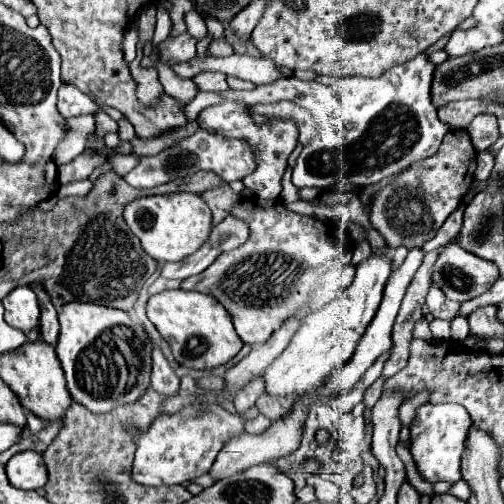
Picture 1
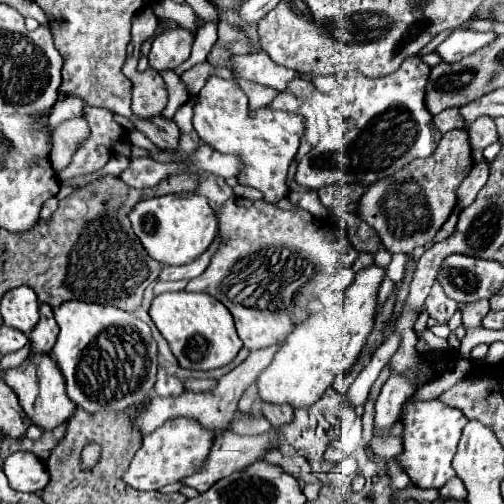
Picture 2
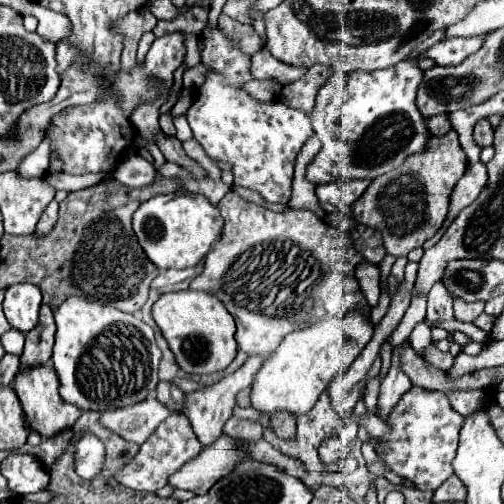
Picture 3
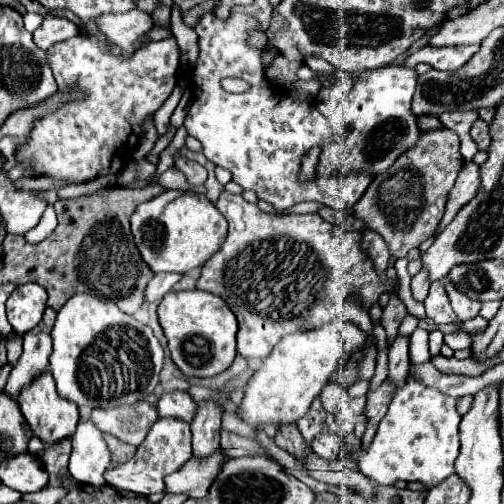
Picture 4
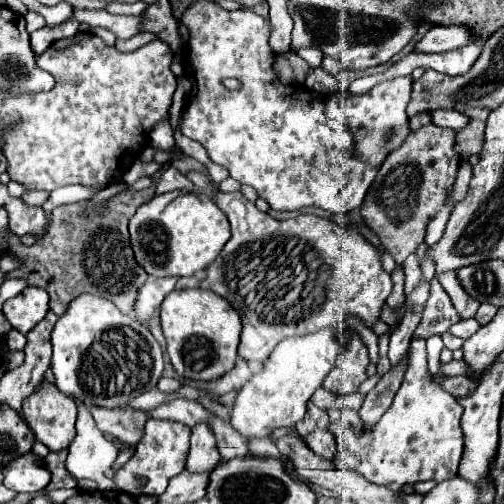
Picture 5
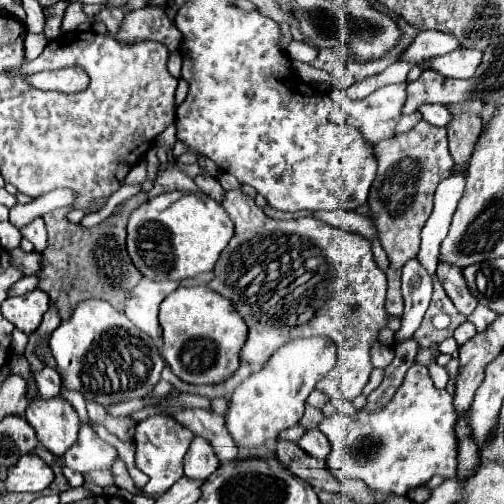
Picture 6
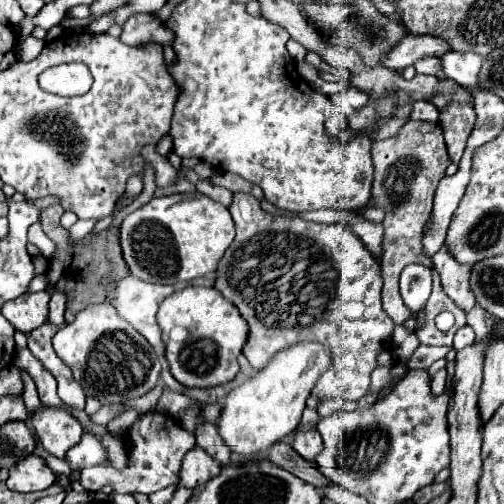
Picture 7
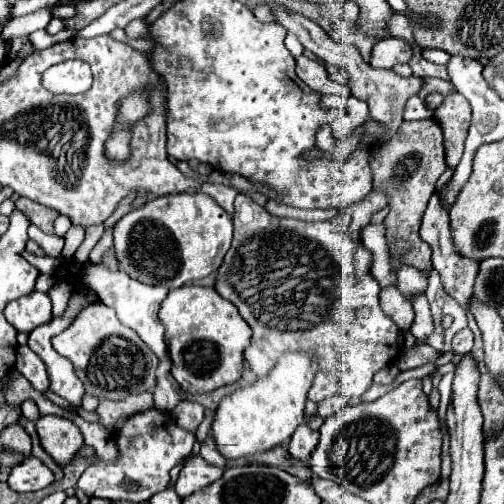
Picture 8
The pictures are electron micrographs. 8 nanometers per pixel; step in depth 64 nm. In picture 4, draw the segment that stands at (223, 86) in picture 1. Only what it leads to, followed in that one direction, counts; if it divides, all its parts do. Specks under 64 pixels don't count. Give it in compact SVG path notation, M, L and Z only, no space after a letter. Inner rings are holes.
M214 12L200 18L196 26L200 56L192 70L194 102L184 126L190 136L200 140L204 156L230 170L236 184L254 190L260 200L266 200L276 210L286 210L306 200L306 190L298 182L302 154L312 146L322 146L324 138L332 136L332 130L314 102L296 102L288 94L274 94L262 86L260 50L246 44L246 32L254 28L258 28L258 22L248 14L230 14L226 22L218 20ZM224 78L242 78L250 84L250 90L242 94L226 92L220 86Z

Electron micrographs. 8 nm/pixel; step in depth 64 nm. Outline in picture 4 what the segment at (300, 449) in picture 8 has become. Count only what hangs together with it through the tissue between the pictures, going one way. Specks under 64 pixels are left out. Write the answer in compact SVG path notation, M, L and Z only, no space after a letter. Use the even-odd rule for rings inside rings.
M320 434L320 436L316 436L312 450L316 456L320 456L328 462L334 462L338 458L340 444L342 444L342 438L338 434Z

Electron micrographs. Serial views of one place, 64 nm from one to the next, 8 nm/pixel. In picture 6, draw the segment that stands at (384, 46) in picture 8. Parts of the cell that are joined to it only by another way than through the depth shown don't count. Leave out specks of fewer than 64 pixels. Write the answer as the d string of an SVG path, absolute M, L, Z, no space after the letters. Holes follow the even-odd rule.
M424 30L416 36L416 40L410 44L410 48L402 54L402 60L408 62L420 62L428 60L432 56L442 56L452 50L456 50L460 42L450 32L436 32L436 30Z

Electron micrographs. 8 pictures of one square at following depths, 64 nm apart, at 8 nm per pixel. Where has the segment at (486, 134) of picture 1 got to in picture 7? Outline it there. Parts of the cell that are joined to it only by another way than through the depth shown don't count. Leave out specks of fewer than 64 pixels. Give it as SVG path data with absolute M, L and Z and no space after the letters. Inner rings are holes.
M452 102L448 108L440 112L440 126L444 130L448 156L454 164L460 162L466 148L466 140L472 134L474 124L476 124L476 114L470 104Z

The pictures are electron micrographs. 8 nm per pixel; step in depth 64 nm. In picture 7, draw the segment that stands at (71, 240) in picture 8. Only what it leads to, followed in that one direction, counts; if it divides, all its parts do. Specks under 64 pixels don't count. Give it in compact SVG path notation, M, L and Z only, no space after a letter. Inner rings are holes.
M94 219L78 220L69 229L70 238L72 238L72 242L78 242L86 235L88 235L96 223L97 220Z

